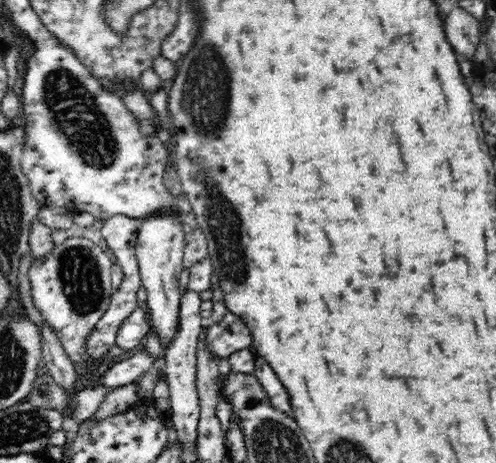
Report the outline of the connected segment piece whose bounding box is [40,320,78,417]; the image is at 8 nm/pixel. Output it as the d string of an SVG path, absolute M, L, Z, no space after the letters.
M44 320L44 325L40 331L42 354L45 360L45 367L42 373L50 375L56 381L56 384L65 390L68 394L68 406L64 410L67 417L73 416L73 396L78 392L77 374L74 370L72 361L69 359L68 353L64 351L60 339L56 337L56 333L52 331L52 327L48 327L48 323Z

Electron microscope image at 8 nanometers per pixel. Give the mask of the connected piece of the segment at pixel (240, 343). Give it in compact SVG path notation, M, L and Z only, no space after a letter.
M228 312L218 324L208 321L206 343L208 352L217 358L228 358L232 353L252 348L252 333L245 322Z

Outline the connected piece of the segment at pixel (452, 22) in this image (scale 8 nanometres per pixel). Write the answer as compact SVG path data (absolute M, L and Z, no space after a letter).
M462 7L454 8L443 20L445 35L459 57L476 61L474 53L480 40L480 21Z

